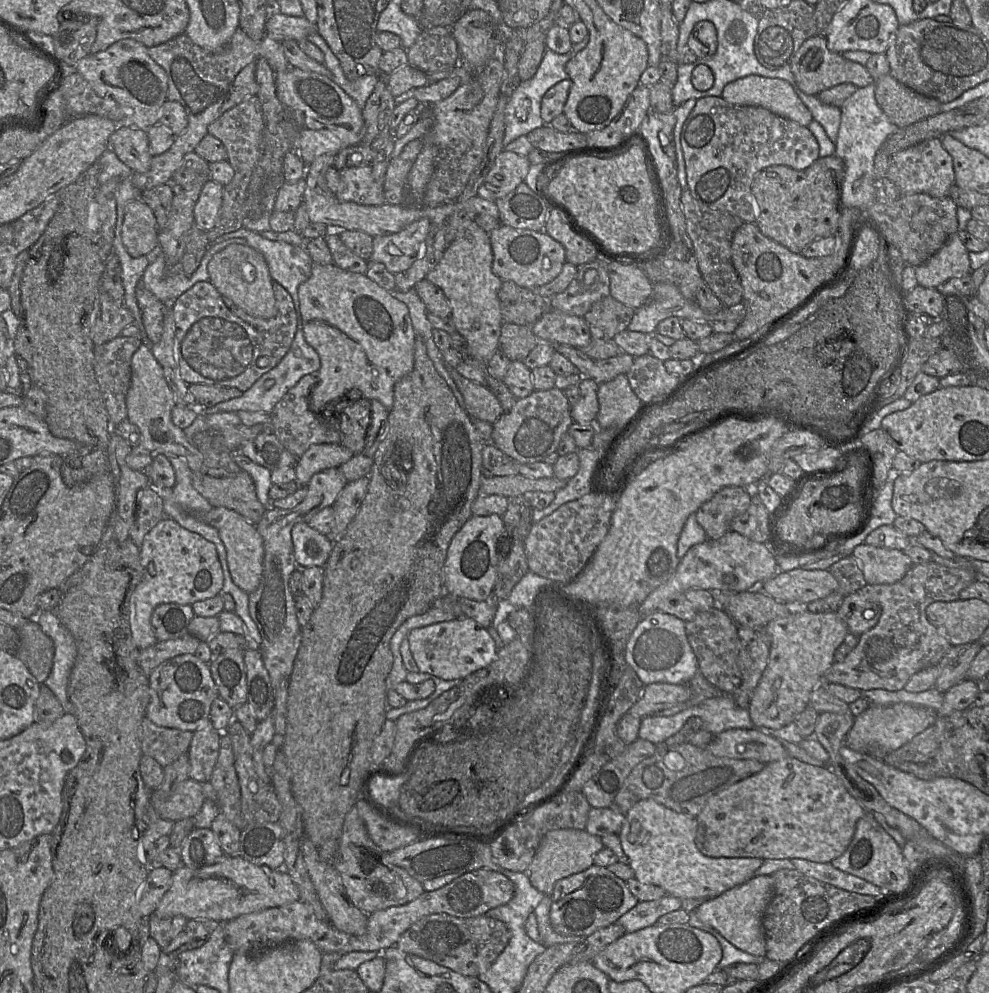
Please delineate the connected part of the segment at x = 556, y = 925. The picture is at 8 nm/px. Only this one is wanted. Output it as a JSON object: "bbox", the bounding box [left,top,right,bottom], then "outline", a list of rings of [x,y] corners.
{"bbox":[550,864,639,937],"outline":[[[593,864],[586,870],[558,880],[551,894],[550,923],[555,932],[587,937],[607,927],[632,909],[639,901],[626,883],[606,867]]]}

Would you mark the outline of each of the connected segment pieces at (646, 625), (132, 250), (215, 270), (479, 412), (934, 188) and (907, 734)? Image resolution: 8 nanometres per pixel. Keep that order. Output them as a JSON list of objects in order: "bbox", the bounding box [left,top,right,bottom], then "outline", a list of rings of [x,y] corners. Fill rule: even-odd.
[{"bbox":[625,611,698,686],"outline":[[[660,611],[640,620],[625,646],[625,661],[646,686],[652,683],[688,684],[698,671],[697,658],[688,642],[685,622]]]},{"bbox":[122,198,159,258],"outline":[[[140,198],[125,206],[122,243],[133,258],[149,254],[158,244],[159,229],[152,209]]]},{"bbox":[207,244,277,318],"outline":[[[230,244],[215,253],[207,266],[209,281],[220,294],[246,313],[258,318],[272,318],[277,313],[272,278],[263,255],[244,244]]]},{"bbox":[446,364,503,423],"outline":[[[446,364],[449,374],[461,393],[465,410],[472,419],[495,423],[503,414],[497,398],[483,385],[461,376],[455,368]]]},{"bbox":[885,138,955,197],"outline":[[[931,138],[893,154],[889,159],[888,170],[885,175],[900,190],[901,194],[924,193],[932,197],[949,196],[949,190],[955,183],[952,158],[943,148],[940,138]]]},{"bbox":[844,703,937,758],"outline":[[[905,703],[870,705],[854,718],[853,726],[845,737],[844,745],[853,751],[879,758],[911,741],[916,735],[934,724],[937,718],[937,711],[924,706]]]}]

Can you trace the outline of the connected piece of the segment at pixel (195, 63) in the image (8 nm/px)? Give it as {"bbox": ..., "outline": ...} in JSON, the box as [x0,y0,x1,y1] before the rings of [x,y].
{"bbox":[130,27,291,192],"outline":[[[240,27],[230,42],[217,51],[207,51],[199,47],[183,33],[165,43],[148,48],[148,55],[165,71],[168,81],[166,98],[183,105],[188,124],[180,135],[175,136],[172,146],[167,151],[152,157],[148,171],[132,174],[130,180],[141,192],[161,184],[172,183],[173,174],[185,155],[194,152],[201,139],[208,134],[209,124],[245,98],[256,96],[258,85],[255,69],[259,58],[265,59],[275,74],[291,68],[281,42],[267,35],[260,41],[254,41]]]}

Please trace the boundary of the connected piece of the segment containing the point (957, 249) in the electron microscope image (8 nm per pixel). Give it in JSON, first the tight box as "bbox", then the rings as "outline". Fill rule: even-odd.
{"bbox":[915,232,972,288],"outline":[[[957,232],[951,234],[934,255],[915,267],[918,285],[936,288],[950,278],[970,274],[972,270],[968,252]]]}

